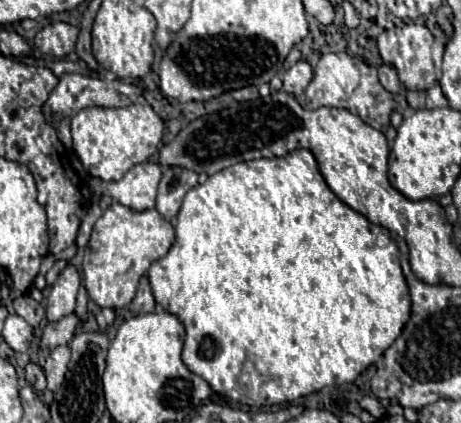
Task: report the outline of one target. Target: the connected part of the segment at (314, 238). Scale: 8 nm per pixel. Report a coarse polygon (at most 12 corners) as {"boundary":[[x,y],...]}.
{"boundary":[[308,149],[186,193],[150,265],[182,361],[251,407],[354,381],[398,245]]}

